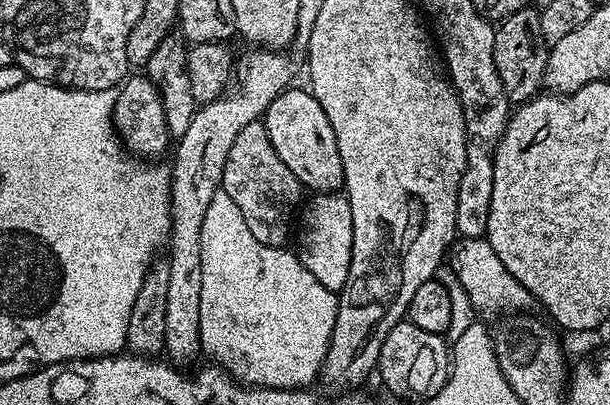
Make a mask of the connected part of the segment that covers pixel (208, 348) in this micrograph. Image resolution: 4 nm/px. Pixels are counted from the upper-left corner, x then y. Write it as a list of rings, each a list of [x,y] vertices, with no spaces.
[[[218,191],[215,198],[211,198],[211,206],[207,206],[206,217],[203,218],[201,226],[201,265],[203,266],[203,294],[199,298],[199,334],[201,335],[201,352],[209,355],[214,365],[220,366],[237,381],[238,384],[244,384],[251,388],[299,388],[309,386],[312,380],[315,380],[315,360],[313,364],[313,332],[322,332],[328,334],[335,330],[335,316],[337,314],[337,298],[338,293],[327,290],[327,286],[322,286],[316,278],[311,274],[311,270],[307,270],[307,266],[303,266],[303,262],[297,256],[296,251],[290,250],[288,247],[272,248],[263,242],[259,242],[259,238],[255,238],[255,234],[251,234],[251,230],[247,230],[246,224],[243,222],[243,210],[239,210],[239,206],[235,206],[235,202],[231,202],[231,198],[227,198],[227,194]]]

